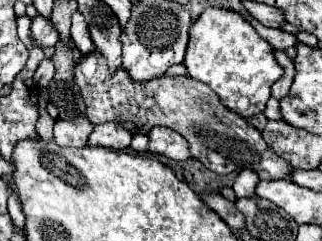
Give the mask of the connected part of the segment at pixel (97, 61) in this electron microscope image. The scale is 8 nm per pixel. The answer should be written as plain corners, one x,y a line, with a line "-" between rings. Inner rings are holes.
93,51
77,63
75,81
81,87
81,95
87,103
87,117
93,125
113,121
123,125
133,135
149,133
157,125
169,127
187,139
191,157
199,159
207,169
219,175
241,169
265,169
271,179
289,179
295,173
295,169
291,169
283,157
275,157
275,153
267,149
259,129
221,105
219,97
201,81
193,81
191,77
163,75
147,85
137,85
129,79
127,71
117,71
111,75
107,61
99,51

